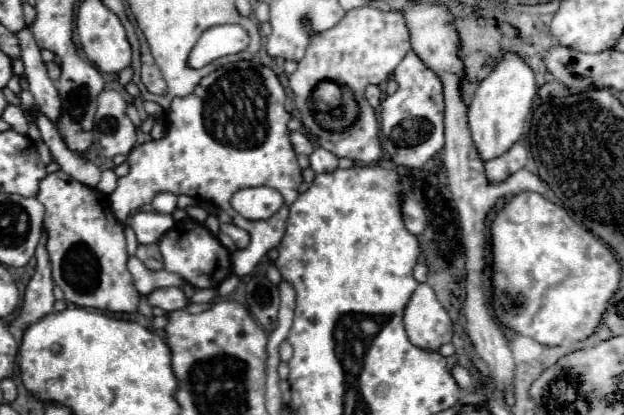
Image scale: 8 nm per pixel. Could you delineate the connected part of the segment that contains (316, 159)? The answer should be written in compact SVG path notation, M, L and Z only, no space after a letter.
M317 147L309 155L309 163L311 163L311 169L315 173L329 173L329 171L337 169L337 157L331 151L323 149L323 147Z

